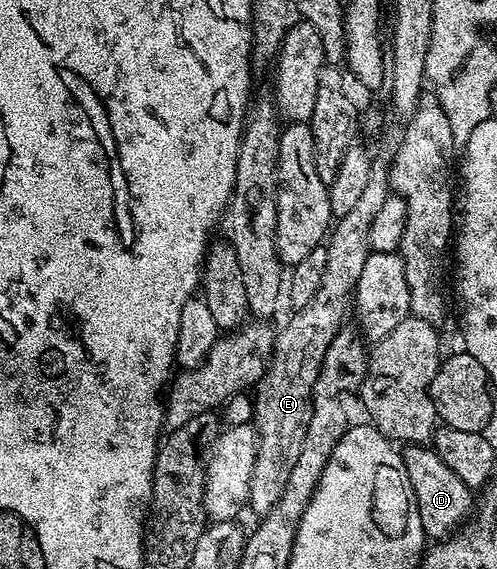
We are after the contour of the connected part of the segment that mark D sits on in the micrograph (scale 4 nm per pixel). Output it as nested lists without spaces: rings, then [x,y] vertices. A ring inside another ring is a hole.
[[[409,444],[400,451],[415,500],[419,504],[419,516],[423,520],[423,532],[426,539],[444,540],[454,533],[470,517],[475,506],[474,491],[443,460],[436,450],[425,444]]]

